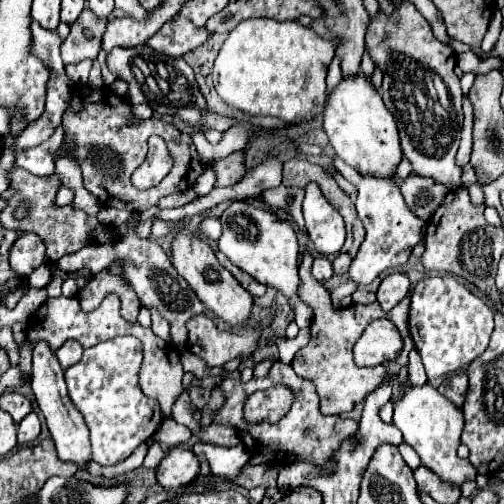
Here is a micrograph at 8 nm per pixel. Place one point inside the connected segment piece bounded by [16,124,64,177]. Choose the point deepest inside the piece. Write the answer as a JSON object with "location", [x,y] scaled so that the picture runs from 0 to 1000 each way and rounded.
{"location":[75,317]}

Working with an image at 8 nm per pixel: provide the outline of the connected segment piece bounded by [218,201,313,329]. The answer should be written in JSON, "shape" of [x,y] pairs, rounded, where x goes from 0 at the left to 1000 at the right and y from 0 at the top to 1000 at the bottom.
{"shape":[[[464,399],[444,415],[440,431],[440,466],[433,474],[433,494],[480,538],[500,546],[508,558],[516,558],[528,569],[544,569],[548,577],[560,577],[571,589],[571,601],[583,617],[583,637],[595,653],[615,649],[621,621],[615,609],[591,589],[595,573],[595,550],[591,550],[591,470],[575,442],[556,438],[544,423],[504,415],[496,407],[484,407],[476,399]]]}

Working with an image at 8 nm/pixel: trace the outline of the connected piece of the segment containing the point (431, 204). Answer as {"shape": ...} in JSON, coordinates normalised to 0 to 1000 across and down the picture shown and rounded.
{"shape":[[[813,343],[798,359],[794,379],[802,387],[810,415],[817,415],[825,431],[849,438],[865,423],[865,415],[877,407],[893,375],[869,359],[857,359],[857,351],[833,351],[825,343]]]}

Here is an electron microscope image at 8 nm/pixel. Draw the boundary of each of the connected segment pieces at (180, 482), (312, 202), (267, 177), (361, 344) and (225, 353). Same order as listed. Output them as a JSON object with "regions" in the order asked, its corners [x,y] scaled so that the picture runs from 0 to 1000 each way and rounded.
{"regions":[[[[345,887],[310,927],[310,950],[325,970],[357,970],[389,954],[397,942],[397,915],[377,891]]],[[[611,363],[603,371],[603,438],[611,454],[611,470],[623,482],[623,494],[639,506],[671,502],[683,486],[683,438],[675,423],[647,399],[639,375],[627,363]]],[[[538,313],[488,343],[480,357],[468,365],[437,375],[421,375],[405,391],[389,391],[381,403],[353,411],[353,415],[325,415],[310,431],[325,438],[349,438],[349,435],[377,435],[401,415],[421,415],[437,407],[440,399],[482,395],[512,389],[524,375],[552,371],[552,345],[560,345],[562,325],[550,313]]],[[[772,633],[738,637],[702,685],[702,716],[710,724],[758,724],[782,716],[798,692],[798,671]]],[[[389,625],[373,637],[373,692],[417,728],[444,724],[468,708],[492,708],[496,696],[504,696],[512,669],[516,661],[508,657],[488,657],[484,665],[437,657],[409,625]]]]}

